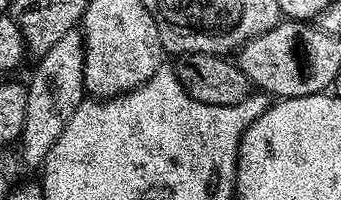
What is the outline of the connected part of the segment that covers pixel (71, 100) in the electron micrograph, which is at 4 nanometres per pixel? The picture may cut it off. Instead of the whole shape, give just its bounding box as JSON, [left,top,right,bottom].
[18,31,85,166]

